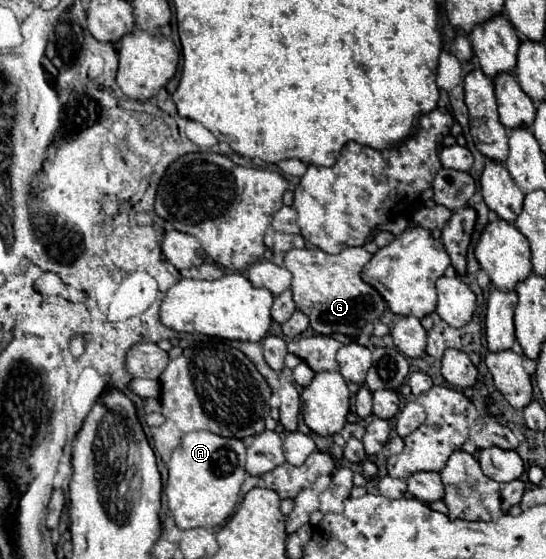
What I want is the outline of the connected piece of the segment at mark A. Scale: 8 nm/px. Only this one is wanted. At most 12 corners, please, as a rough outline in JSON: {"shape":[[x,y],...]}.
{"shape":[[182,437],[162,489],[180,529],[234,513],[246,445]]}

